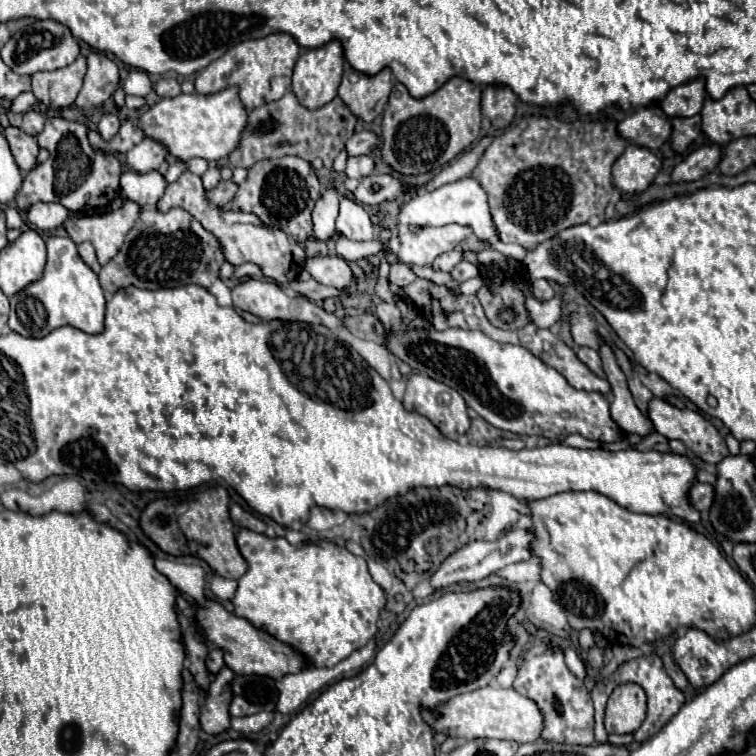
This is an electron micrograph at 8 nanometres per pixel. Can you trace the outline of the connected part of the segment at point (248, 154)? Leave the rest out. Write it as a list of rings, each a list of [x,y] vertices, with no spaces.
[[[287,91],[281,99],[265,103],[249,113],[249,121],[243,131],[241,145],[229,155],[229,167],[249,169],[253,163],[265,159],[265,153],[271,145],[293,143],[295,155],[307,157],[309,161],[319,157],[323,165],[331,169],[335,157],[345,149],[345,143],[355,133],[355,127],[357,127],[357,117],[349,111],[349,107],[339,97],[335,97],[331,103],[319,109],[307,109],[297,101],[295,93]]]

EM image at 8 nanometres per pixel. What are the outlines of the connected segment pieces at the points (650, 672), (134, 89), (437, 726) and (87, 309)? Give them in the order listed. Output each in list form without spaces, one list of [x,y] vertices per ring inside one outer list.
[[[651,653],[651,655],[647,655],[647,657],[631,659],[631,661],[619,665],[617,673],[613,673],[613,675],[607,679],[607,685],[609,685],[609,689],[611,689],[611,687],[615,687],[615,685],[619,685],[619,683],[625,683],[625,681],[639,683],[639,685],[645,689],[647,699],[649,699],[649,701],[647,701],[647,719],[643,721],[643,725],[641,725],[641,727],[637,729],[637,733],[635,733],[635,741],[643,743],[643,741],[647,741],[649,737],[653,737],[655,733],[659,733],[659,729],[683,707],[685,697],[683,697],[683,693],[673,685],[671,677],[665,673],[665,667],[663,667],[661,657],[655,655],[655,653]]]
[[[133,69],[127,75],[127,79],[123,83],[123,89],[125,89],[127,95],[141,95],[141,97],[145,97],[151,91],[151,81],[149,81],[149,77],[147,77],[145,71]]]
[[[485,685],[469,693],[459,693],[437,707],[421,707],[421,717],[435,733],[445,733],[447,737],[455,739],[483,737],[531,743],[539,739],[539,733],[543,729],[543,717],[539,717],[539,709],[535,709],[535,703],[531,699],[515,693],[515,689],[503,689],[495,685]]]
[[[69,237],[47,239],[47,263],[41,279],[29,283],[11,299],[9,327],[25,337],[45,337],[51,329],[71,325],[85,333],[101,333],[105,317],[105,295],[97,275],[83,263],[77,245]]]

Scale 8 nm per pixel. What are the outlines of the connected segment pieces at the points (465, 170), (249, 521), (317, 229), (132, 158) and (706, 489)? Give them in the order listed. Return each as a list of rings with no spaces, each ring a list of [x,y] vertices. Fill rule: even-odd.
[[[485,135],[483,139],[479,139],[473,149],[469,149],[467,153],[463,153],[461,157],[457,157],[449,167],[445,167],[439,175],[435,175],[435,177],[427,183],[427,191],[429,191],[429,189],[437,189],[439,185],[457,181],[457,179],[461,179],[461,177],[471,175],[471,171],[475,169],[475,165],[479,163],[481,155],[483,155],[485,149],[491,145],[491,141],[493,141],[491,135]]]
[[[231,505],[231,521],[239,527],[247,527],[247,529],[257,531],[257,533],[265,533],[265,529],[267,529],[267,525],[259,517],[251,515],[249,511],[245,511],[239,505]]]
[[[327,187],[327,191],[319,197],[313,209],[313,235],[319,241],[327,241],[335,233],[335,219],[339,213],[339,193],[335,187]]]
[[[145,137],[139,145],[135,145],[131,151],[127,151],[127,165],[133,171],[147,173],[151,169],[159,169],[159,165],[167,157],[167,147],[155,139]]]
[[[695,483],[689,493],[689,499],[699,511],[709,511],[715,499],[715,487],[709,483]]]

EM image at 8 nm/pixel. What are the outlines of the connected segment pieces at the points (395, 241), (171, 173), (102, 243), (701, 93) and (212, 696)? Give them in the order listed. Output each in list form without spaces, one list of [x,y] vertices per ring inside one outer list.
[[[443,225],[425,227],[421,233],[409,233],[407,229],[397,229],[389,239],[389,249],[399,255],[401,263],[409,265],[431,265],[439,253],[455,249],[463,243],[473,229],[469,225]]]
[[[175,161],[175,163],[169,167],[169,171],[165,173],[165,179],[167,179],[169,183],[173,183],[173,181],[177,181],[177,179],[181,177],[183,171],[187,171],[187,163],[183,163],[183,161]]]
[[[127,201],[121,209],[95,215],[95,217],[69,217],[63,221],[63,229],[75,243],[91,241],[97,249],[99,263],[105,265],[115,253],[119,245],[123,245],[123,237],[135,225],[139,217],[139,205],[135,201]]]
[[[699,77],[671,89],[667,97],[661,101],[661,109],[669,117],[693,117],[701,111],[705,97],[705,81],[703,77]]]
[[[223,667],[215,681],[209,687],[207,701],[201,709],[201,727],[209,735],[217,735],[221,731],[229,729],[229,703],[233,699],[229,677],[235,677],[235,673],[229,667]]]

